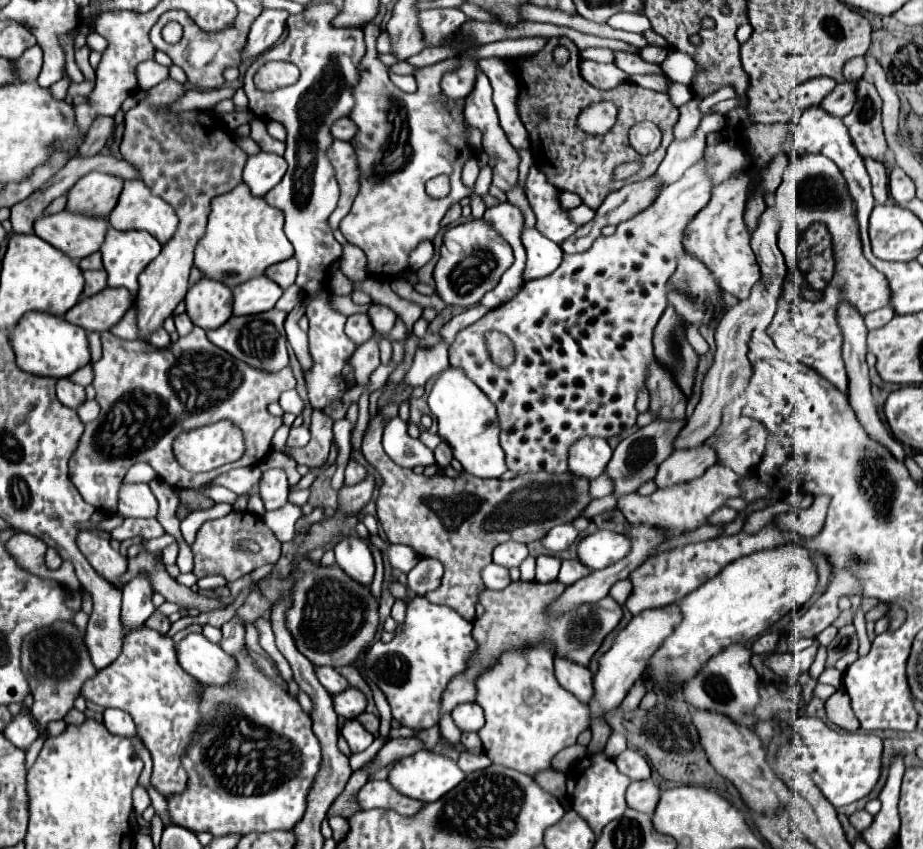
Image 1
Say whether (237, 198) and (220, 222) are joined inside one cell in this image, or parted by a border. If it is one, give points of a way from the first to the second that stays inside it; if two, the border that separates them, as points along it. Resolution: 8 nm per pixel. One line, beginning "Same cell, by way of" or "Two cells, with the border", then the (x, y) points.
Same cell, by way of (226, 218)

